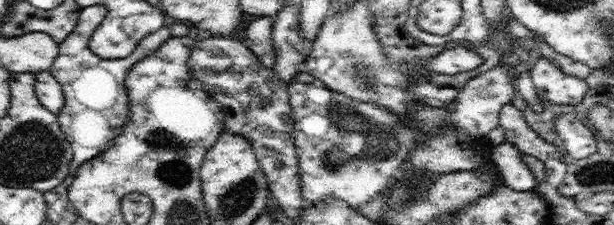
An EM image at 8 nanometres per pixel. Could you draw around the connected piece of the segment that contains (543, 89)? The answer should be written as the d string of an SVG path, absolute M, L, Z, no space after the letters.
M540 57L529 71L538 97L555 105L576 106L589 89L583 79L565 76L555 63L545 57Z

